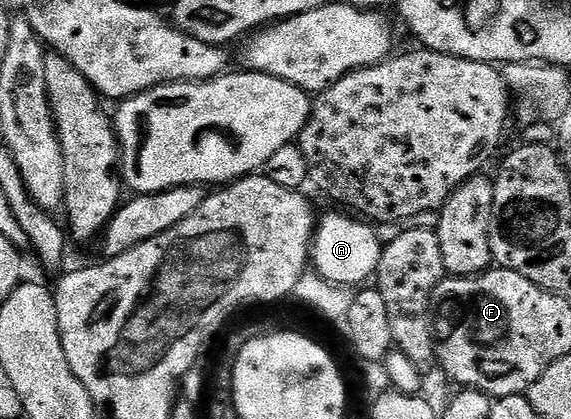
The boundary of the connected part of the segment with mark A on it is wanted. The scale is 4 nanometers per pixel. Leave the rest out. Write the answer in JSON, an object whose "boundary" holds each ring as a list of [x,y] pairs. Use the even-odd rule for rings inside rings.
{"boundary":[[[327,213],[324,217],[322,214],[318,218],[315,240],[311,246],[311,261],[314,272],[323,280],[344,287],[359,287],[370,282],[379,269],[384,242],[376,230],[375,233],[371,230],[374,228],[366,220],[343,213]]]}

